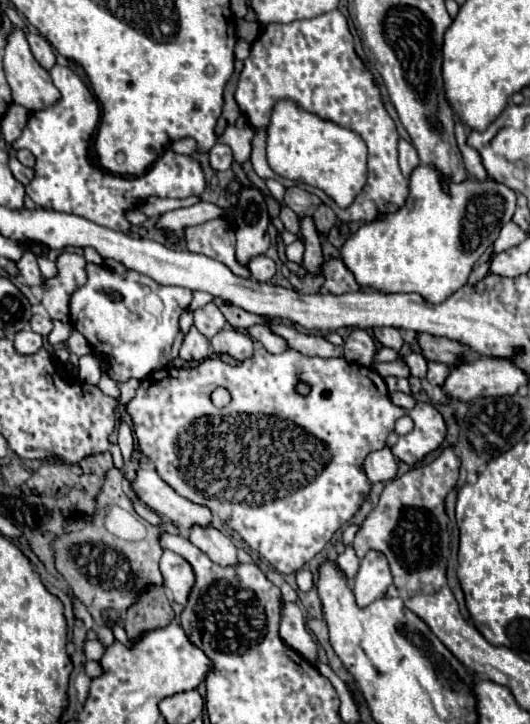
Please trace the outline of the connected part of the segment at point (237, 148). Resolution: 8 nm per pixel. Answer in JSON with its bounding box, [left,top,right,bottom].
[219,127,253,163]

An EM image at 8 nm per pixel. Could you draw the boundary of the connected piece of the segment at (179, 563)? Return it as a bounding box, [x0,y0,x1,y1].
[161,549,195,605]

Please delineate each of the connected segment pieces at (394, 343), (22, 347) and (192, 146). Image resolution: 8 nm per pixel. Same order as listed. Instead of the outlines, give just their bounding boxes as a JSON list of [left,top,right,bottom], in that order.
[[373,327,403,351],[13,329,43,355],[171,137,197,155]]

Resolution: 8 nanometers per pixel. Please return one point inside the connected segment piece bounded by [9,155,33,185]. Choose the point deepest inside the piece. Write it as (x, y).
(23, 174)

